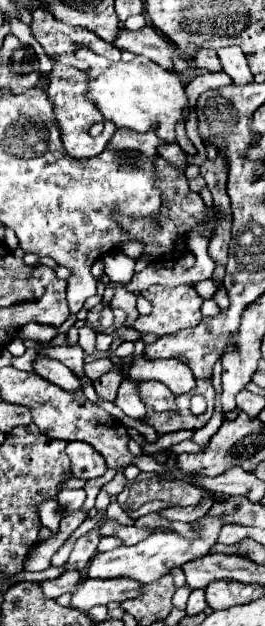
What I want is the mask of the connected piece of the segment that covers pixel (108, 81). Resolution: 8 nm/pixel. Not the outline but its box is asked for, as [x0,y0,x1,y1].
[75,47,188,142]

